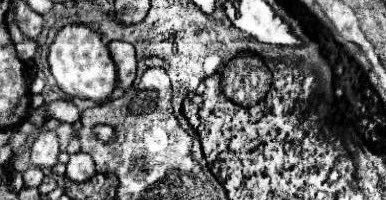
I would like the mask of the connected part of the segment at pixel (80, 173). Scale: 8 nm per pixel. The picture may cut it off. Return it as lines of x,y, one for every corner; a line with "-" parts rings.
87,153
71,155
71,159
67,163
67,177
69,179
83,183
83,181
91,179
93,175
95,175
95,165
91,161
91,155
87,155

